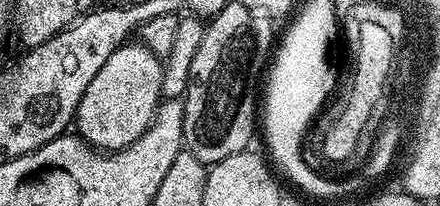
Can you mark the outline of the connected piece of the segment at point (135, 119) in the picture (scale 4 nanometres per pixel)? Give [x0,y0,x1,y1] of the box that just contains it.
[74,44,164,151]

